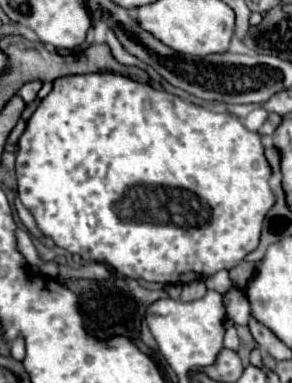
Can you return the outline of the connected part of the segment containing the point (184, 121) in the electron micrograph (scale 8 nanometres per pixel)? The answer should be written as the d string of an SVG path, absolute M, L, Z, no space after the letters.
M90 73L90 75L68 75L54 81L52 93L42 99L40 107L26 125L24 135L18 141L20 151L16 155L16 177L18 197L22 205L32 213L38 229L50 237L58 247L80 255L84 261L102 261L134 279L158 281L158 283L190 283L192 277L210 277L220 269L236 267L250 251L258 247L260 229L266 213L276 203L276 197L268 185L272 175L270 163L266 161L260 135L248 131L242 121L230 113L216 113L206 107L182 101L180 97L152 89L146 83L136 83L130 77L114 73Z

